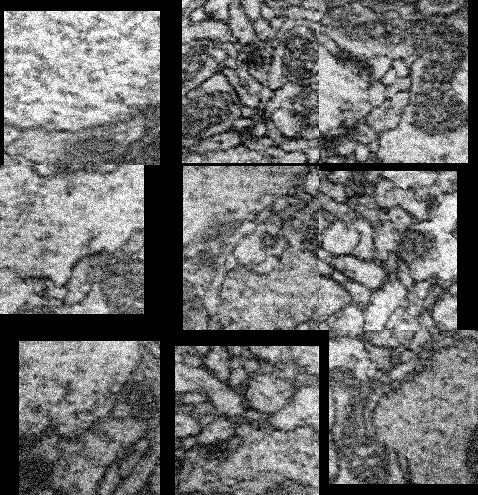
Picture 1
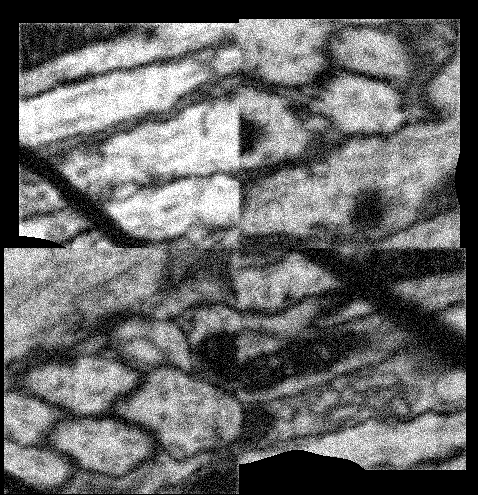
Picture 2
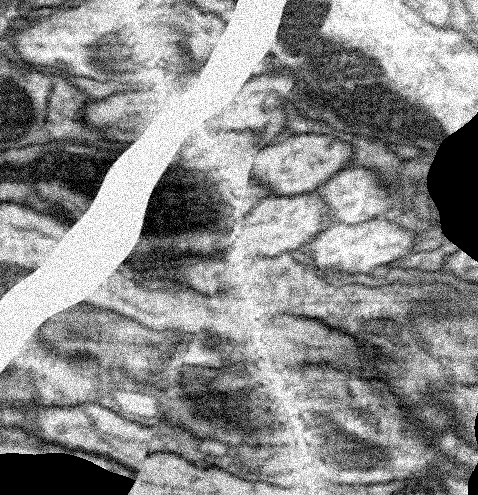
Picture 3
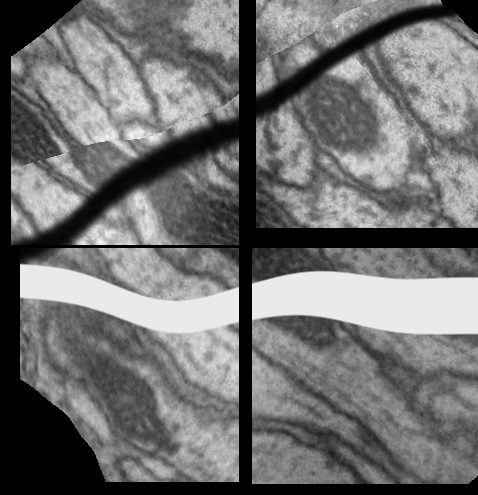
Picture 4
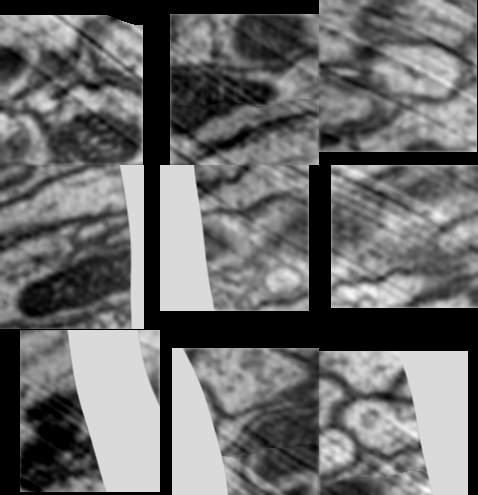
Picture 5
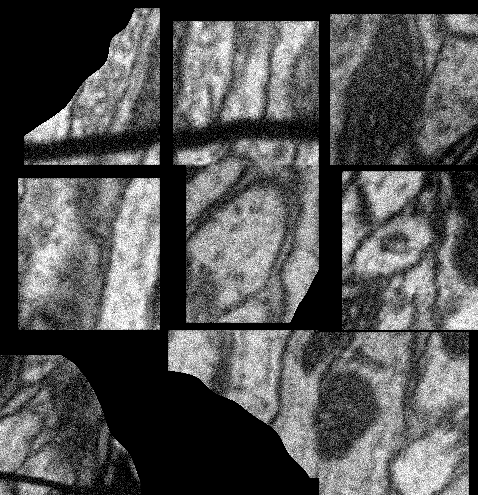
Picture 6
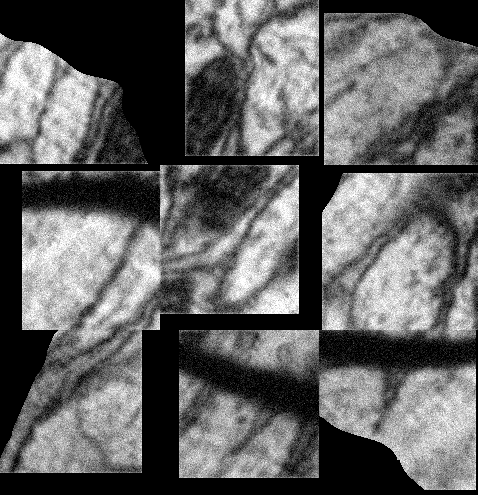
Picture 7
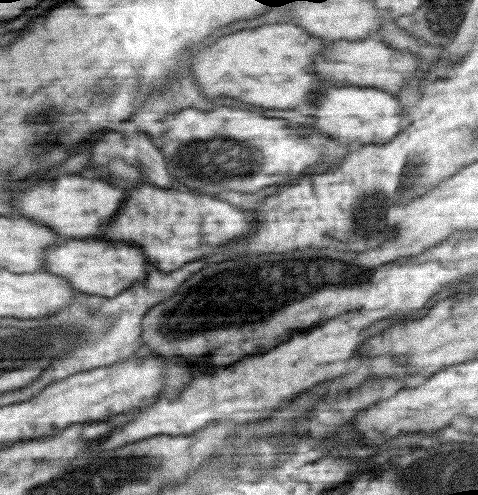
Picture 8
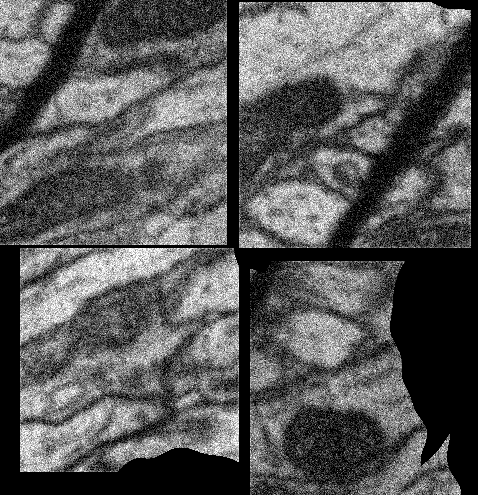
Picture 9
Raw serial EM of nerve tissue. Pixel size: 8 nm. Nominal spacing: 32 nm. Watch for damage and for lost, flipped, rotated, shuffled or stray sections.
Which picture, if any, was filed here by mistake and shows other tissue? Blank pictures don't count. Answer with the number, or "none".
1

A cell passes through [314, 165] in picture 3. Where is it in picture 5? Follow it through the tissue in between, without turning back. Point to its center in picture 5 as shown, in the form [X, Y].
[372, 365]

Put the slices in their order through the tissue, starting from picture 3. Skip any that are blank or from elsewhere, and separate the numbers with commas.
3, 9, 6, 5, 8, 2, 7, 4

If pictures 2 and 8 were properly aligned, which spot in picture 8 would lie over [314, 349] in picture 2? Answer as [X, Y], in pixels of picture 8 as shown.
[86, 478]

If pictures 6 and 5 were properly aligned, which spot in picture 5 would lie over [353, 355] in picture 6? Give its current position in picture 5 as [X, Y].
[218, 55]

